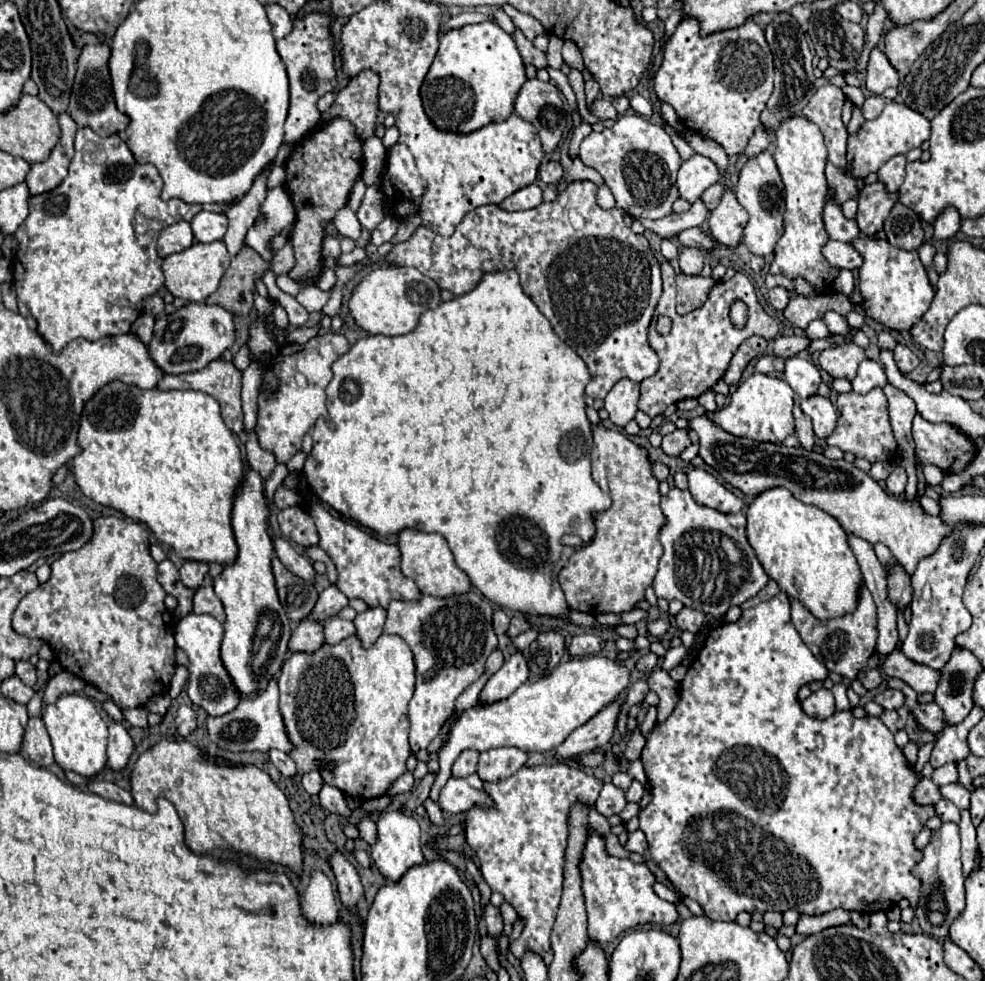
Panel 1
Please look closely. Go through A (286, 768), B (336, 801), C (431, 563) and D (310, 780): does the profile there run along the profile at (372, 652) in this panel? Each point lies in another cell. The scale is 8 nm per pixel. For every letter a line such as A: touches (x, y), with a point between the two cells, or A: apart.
A: touches (293, 762)
B: touches (336, 787)
C: apart
D: touches (309, 771)

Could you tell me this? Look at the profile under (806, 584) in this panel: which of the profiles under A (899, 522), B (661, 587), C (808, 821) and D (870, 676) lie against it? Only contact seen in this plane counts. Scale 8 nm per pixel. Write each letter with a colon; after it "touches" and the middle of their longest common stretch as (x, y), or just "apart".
A: touches (805, 503)
B: touches (753, 548)
C: touches (785, 592)
D: apart

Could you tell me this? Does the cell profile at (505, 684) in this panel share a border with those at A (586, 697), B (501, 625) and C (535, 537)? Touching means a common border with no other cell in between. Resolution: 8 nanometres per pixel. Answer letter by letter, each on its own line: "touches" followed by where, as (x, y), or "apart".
A: touches (505, 697)
B: apart
C: apart

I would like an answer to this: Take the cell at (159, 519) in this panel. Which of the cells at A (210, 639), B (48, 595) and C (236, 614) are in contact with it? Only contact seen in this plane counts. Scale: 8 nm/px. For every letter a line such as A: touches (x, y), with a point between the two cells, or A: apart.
A: apart
B: touches (144, 525)
C: touches (231, 523)

